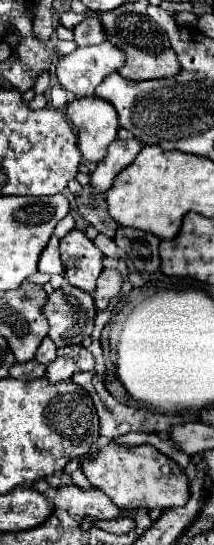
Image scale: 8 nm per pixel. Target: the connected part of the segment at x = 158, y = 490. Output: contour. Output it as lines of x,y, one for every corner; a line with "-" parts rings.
114,442
102,446
92,460
82,462
86,478
94,488
102,490
120,508
174,508
184,506
190,498
190,480
184,470
154,446
118,446

